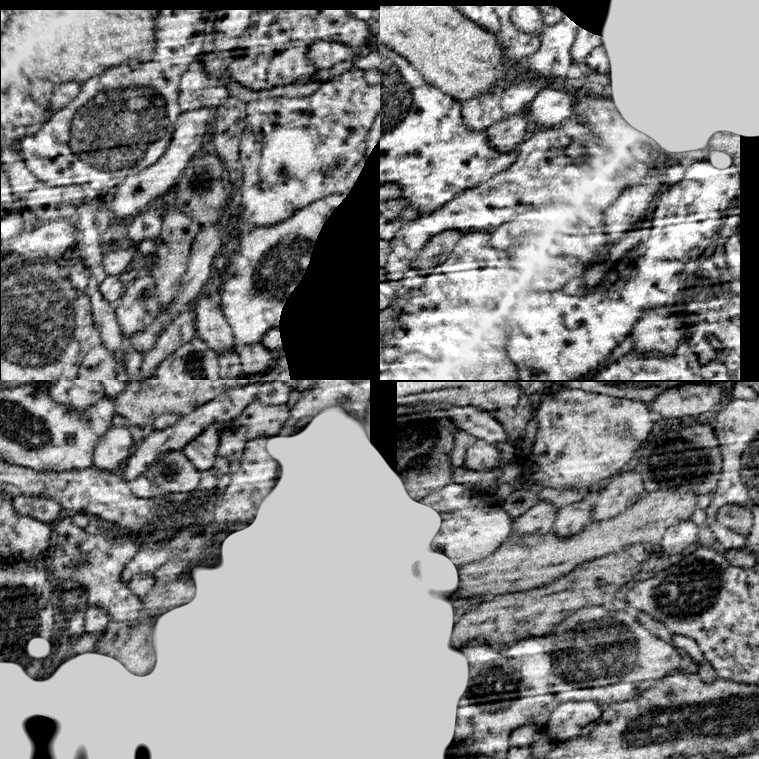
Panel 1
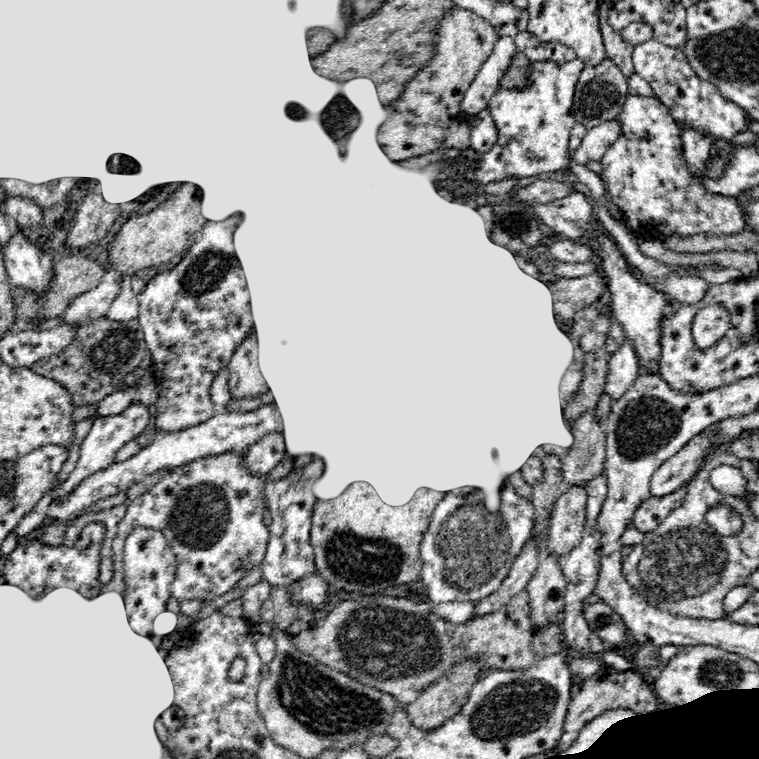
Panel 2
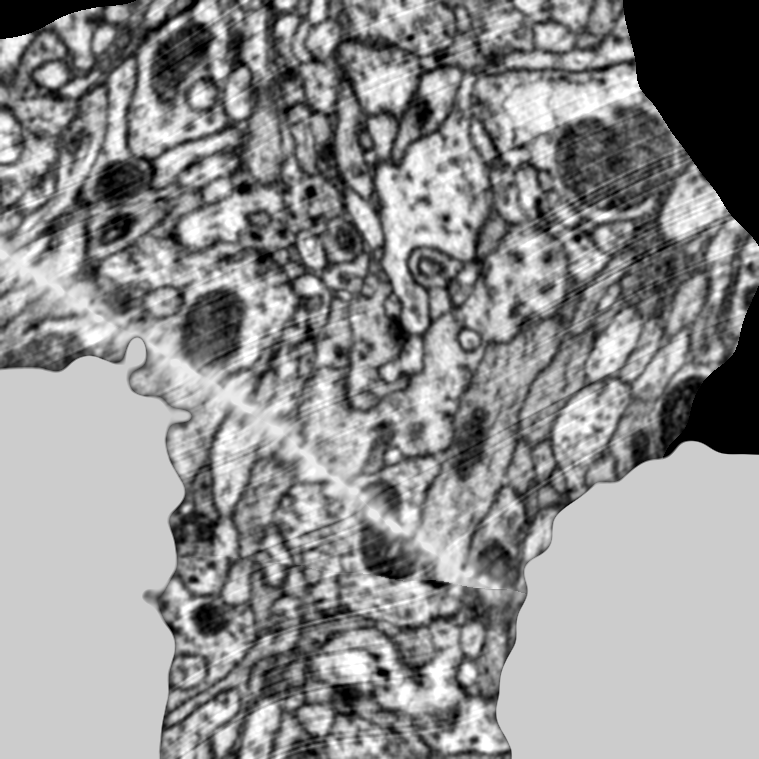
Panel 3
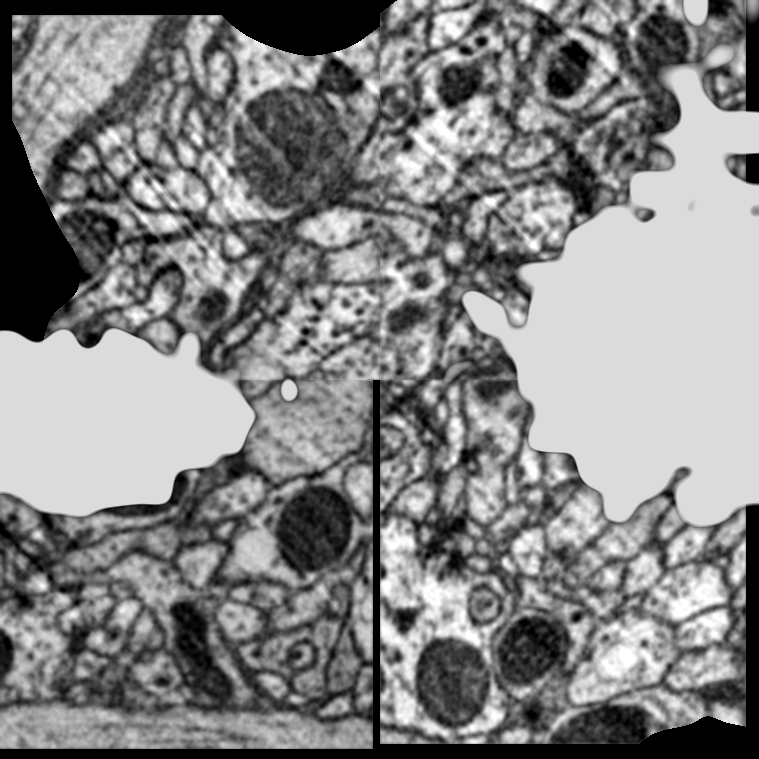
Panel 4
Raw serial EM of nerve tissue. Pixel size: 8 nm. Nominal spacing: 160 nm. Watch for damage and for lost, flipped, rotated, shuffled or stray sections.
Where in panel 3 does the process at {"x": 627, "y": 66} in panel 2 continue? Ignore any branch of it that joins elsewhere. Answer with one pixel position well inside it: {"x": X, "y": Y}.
{"x": 466, "y": 54}

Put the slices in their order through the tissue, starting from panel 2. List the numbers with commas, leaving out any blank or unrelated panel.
2, 3, 1, 4

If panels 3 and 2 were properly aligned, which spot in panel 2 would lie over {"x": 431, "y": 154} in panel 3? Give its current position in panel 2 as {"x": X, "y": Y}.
{"x": 564, "y": 99}

